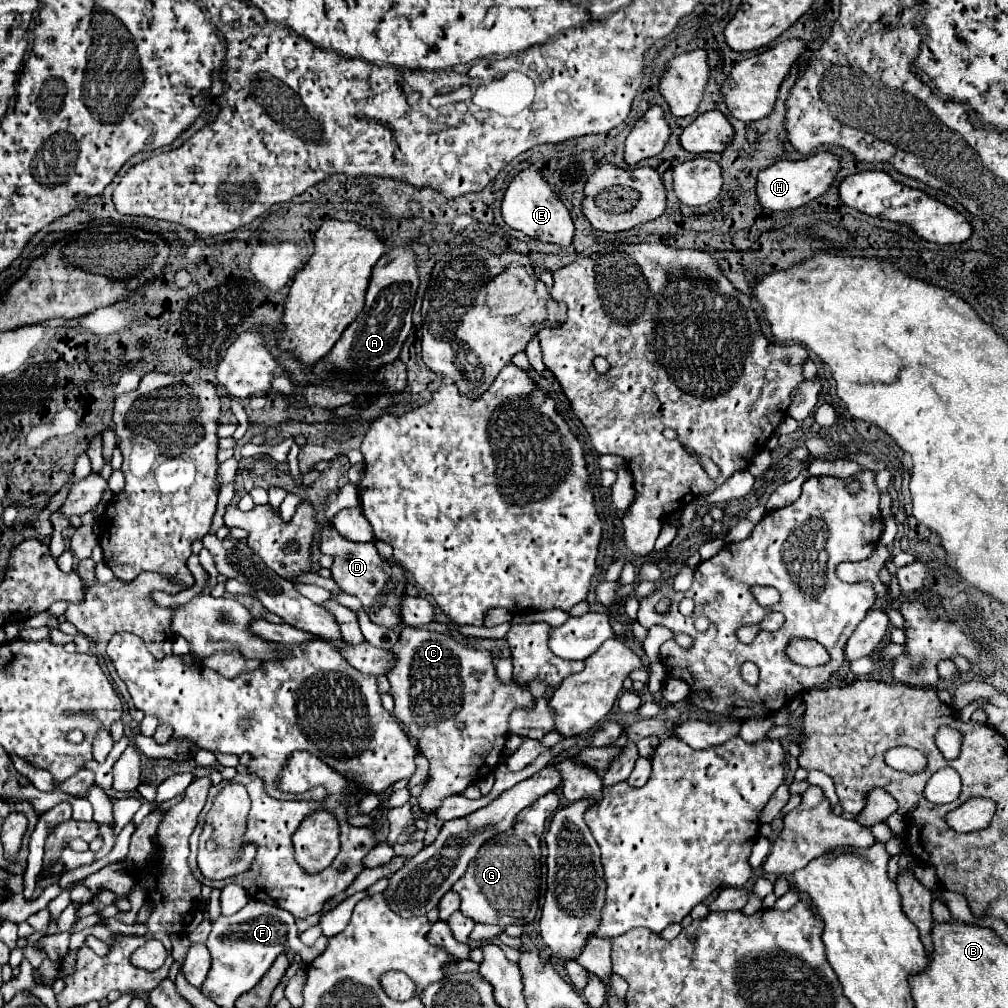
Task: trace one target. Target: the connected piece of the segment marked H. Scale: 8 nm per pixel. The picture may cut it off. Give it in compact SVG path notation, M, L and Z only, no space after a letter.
M829 151L815 153L801 161L777 161L759 173L755 191L757 191L761 205L771 211L797 209L797 207L821 197L831 187L831 183L835 181L839 171L841 171L841 159Z

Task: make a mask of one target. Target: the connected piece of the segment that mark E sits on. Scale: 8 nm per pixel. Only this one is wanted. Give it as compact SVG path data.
M529 165L527 169L523 169L521 173L517 173L513 177L513 181L509 183L509 187L505 191L505 197L503 197L503 203L501 203L501 213L503 213L505 223L511 229L523 231L525 235L541 239L541 241L557 243L561 247L571 245L571 239L573 239L571 213L563 205L563 201L555 195L555 191L551 189L543 171L537 169L535 165Z

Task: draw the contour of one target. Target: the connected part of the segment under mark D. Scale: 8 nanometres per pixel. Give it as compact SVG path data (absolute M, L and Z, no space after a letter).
M327 527L323 531L321 537L321 553L333 555L335 563L331 565L333 571L333 581L349 595L355 595L361 603L365 613L369 615L369 619L375 625L383 625L383 627L397 627L397 587L399 587L399 597L405 593L405 573L401 567L385 561L377 549L373 541L367 543L353 543L345 537L341 537L337 533L335 527Z

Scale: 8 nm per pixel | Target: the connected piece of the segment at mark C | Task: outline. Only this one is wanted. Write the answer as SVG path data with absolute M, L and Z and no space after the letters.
M405 627L401 631L401 639L391 647L391 653L395 655L395 665L387 671L387 679L391 683L391 695L395 699L393 717L409 729L409 735L417 741L417 749L427 757L431 765L431 779L425 783L423 793L417 797L419 807L425 813L431 813L441 805L441 799L463 793L465 787L473 783L473 779L479 781L497 767L507 739L509 713L515 707L531 707L535 699L515 681L503 685L497 679L493 655L489 651L477 651L468 645L461 645L449 633Z

